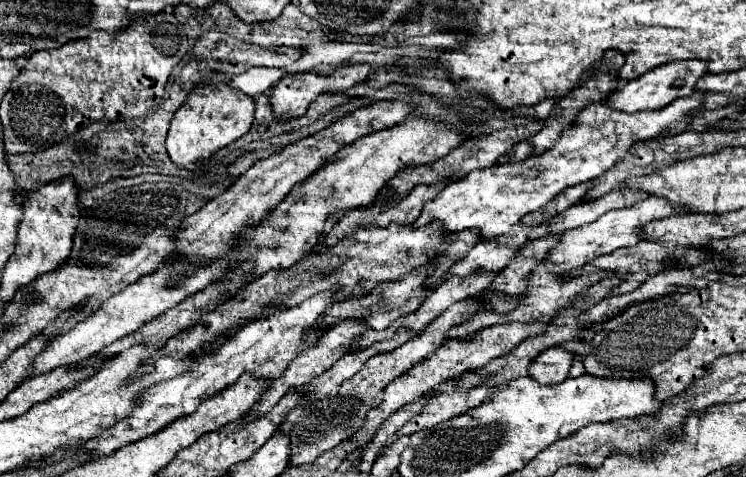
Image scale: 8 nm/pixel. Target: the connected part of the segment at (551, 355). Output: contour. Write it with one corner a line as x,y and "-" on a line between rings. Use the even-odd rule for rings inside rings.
550,347
530,365
530,377
542,385
556,385
568,377
568,371
576,359
576,353
570,353
562,347

